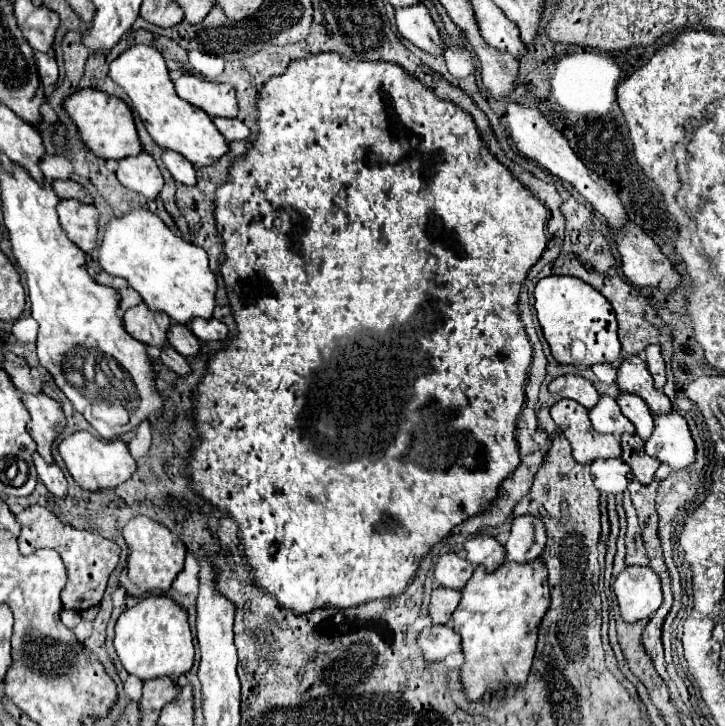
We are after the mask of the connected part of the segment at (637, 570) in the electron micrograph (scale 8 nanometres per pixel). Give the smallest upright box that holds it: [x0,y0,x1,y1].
[614,566,662,622]

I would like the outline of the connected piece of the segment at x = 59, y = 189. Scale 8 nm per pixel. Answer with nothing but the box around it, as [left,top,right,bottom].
[52,180,86,200]

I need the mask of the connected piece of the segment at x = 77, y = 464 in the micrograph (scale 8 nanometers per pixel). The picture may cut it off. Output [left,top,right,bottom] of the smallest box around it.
[58,432,136,490]

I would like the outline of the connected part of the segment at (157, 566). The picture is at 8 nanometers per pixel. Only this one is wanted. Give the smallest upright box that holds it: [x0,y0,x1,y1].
[120,516,186,596]

